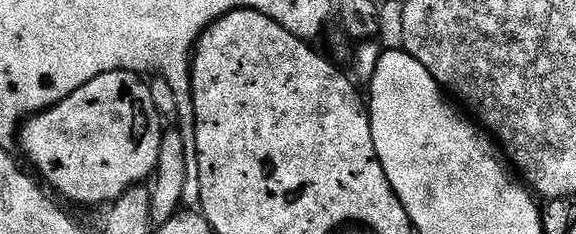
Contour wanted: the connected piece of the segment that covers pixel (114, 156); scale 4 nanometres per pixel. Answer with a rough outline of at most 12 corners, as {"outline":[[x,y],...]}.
{"outline":[[109,71],[20,128],[63,195],[145,184],[164,119],[141,74]]}

